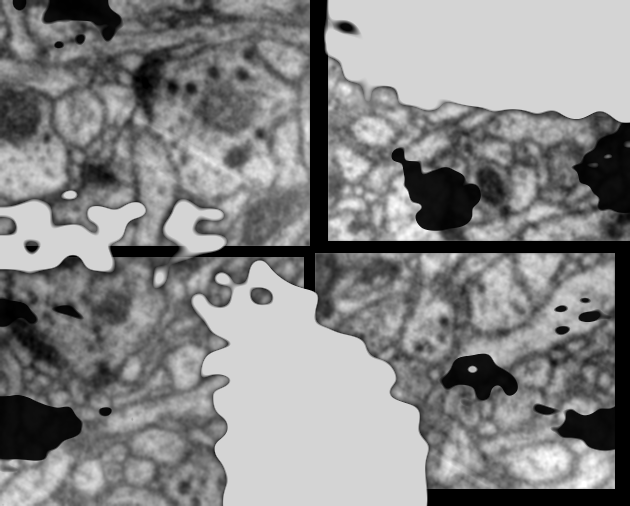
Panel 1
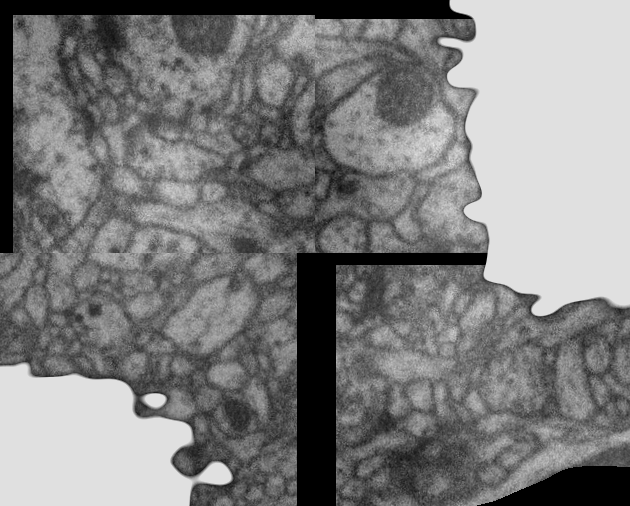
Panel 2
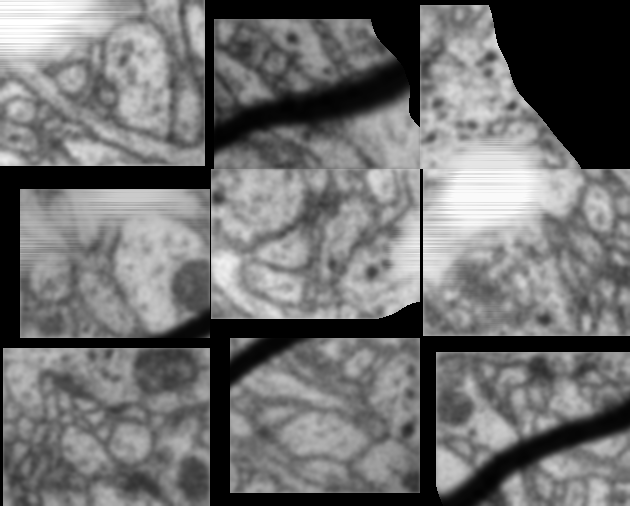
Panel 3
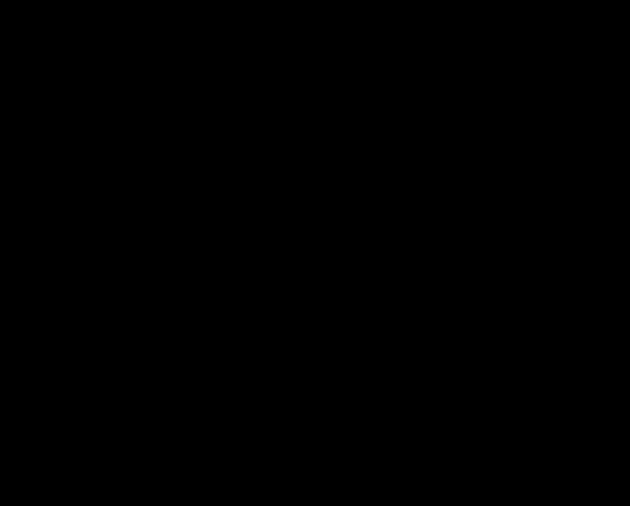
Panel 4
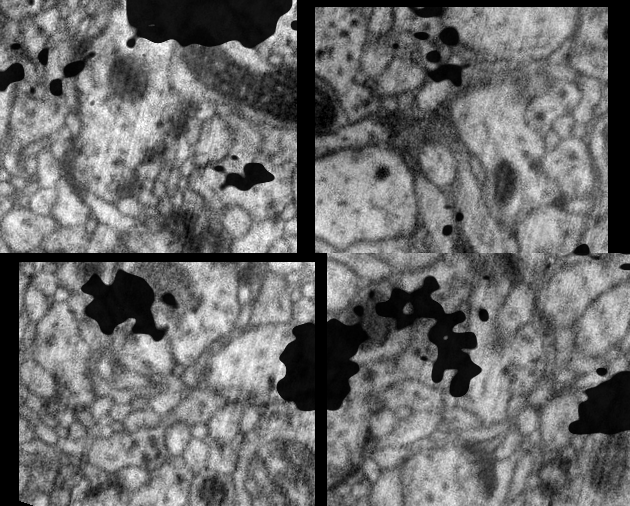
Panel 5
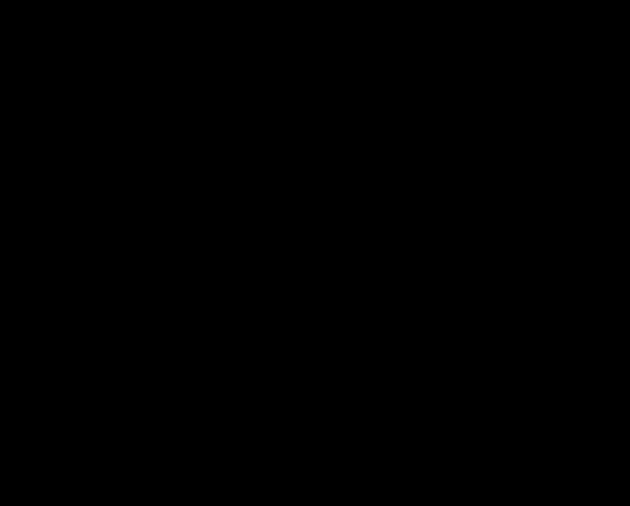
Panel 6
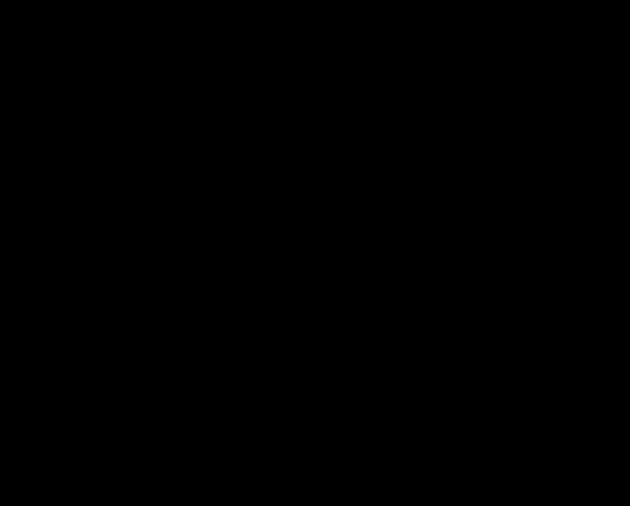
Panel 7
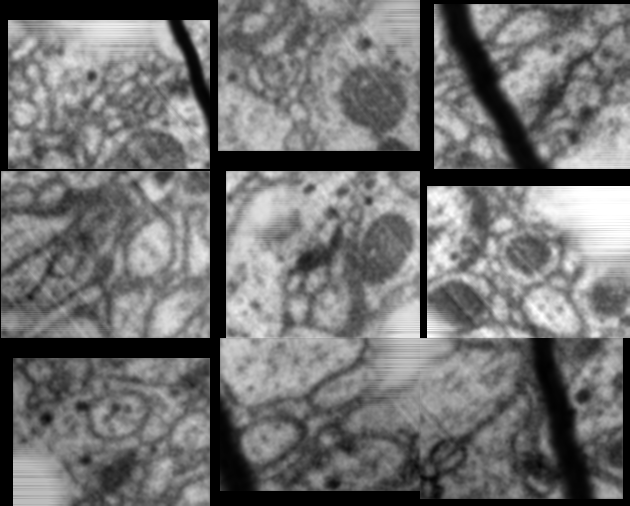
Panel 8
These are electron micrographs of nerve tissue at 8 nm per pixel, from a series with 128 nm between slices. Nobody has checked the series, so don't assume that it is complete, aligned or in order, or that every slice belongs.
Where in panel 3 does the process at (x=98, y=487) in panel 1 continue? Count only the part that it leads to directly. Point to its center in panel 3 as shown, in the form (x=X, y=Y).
(x=198, y=42)

